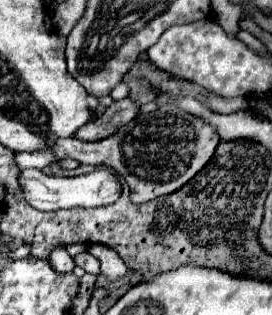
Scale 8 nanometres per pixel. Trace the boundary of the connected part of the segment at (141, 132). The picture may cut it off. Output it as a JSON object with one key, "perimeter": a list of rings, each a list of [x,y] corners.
{"perimeter":[[[168,104],[158,108],[156,112],[134,118],[130,124],[122,126],[118,132],[114,132],[106,140],[96,140],[96,142],[86,142],[78,138],[58,140],[52,150],[18,152],[16,164],[20,170],[24,168],[42,170],[44,166],[48,166],[50,162],[58,158],[74,158],[80,164],[106,166],[106,168],[112,168],[116,174],[120,174],[128,182],[130,200],[134,204],[142,204],[182,188],[214,156],[218,142],[220,142],[220,136],[212,126]]]}

